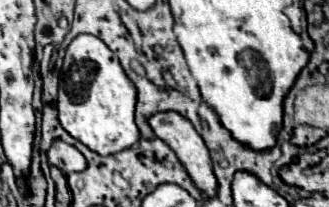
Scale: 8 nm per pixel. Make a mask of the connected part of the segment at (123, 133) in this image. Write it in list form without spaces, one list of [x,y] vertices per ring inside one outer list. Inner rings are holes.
[[[81,34],[77,36],[65,54],[63,64],[63,86],[59,86],[59,122],[61,126],[89,150],[109,156],[139,142],[139,128],[135,124],[135,104],[137,88],[123,72],[119,58],[101,42],[97,36]],[[89,64],[87,68],[75,68]]]

